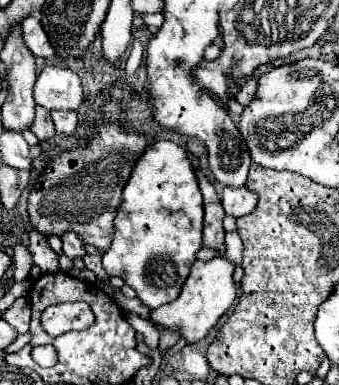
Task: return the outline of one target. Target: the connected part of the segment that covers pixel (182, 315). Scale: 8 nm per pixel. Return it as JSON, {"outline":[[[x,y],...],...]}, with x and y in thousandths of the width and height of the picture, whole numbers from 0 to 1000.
{"outline":[[[628,668],[622,678],[575,678],[569,699],[534,751],[534,766],[440,813],[440,834],[463,849],[481,849],[504,865],[522,865],[546,896],[575,896],[599,886],[617,860],[640,844],[646,823],[681,797],[693,782],[699,751],[687,735],[687,688],[664,668]]]}

